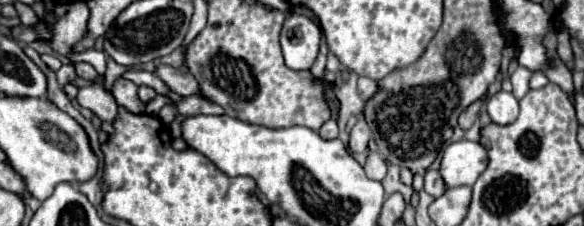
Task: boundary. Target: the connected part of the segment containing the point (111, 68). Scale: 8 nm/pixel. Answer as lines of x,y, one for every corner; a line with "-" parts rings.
108,56
106,61
105,80
103,81
104,87
110,91
114,81
126,70
127,67
117,64
111,57

